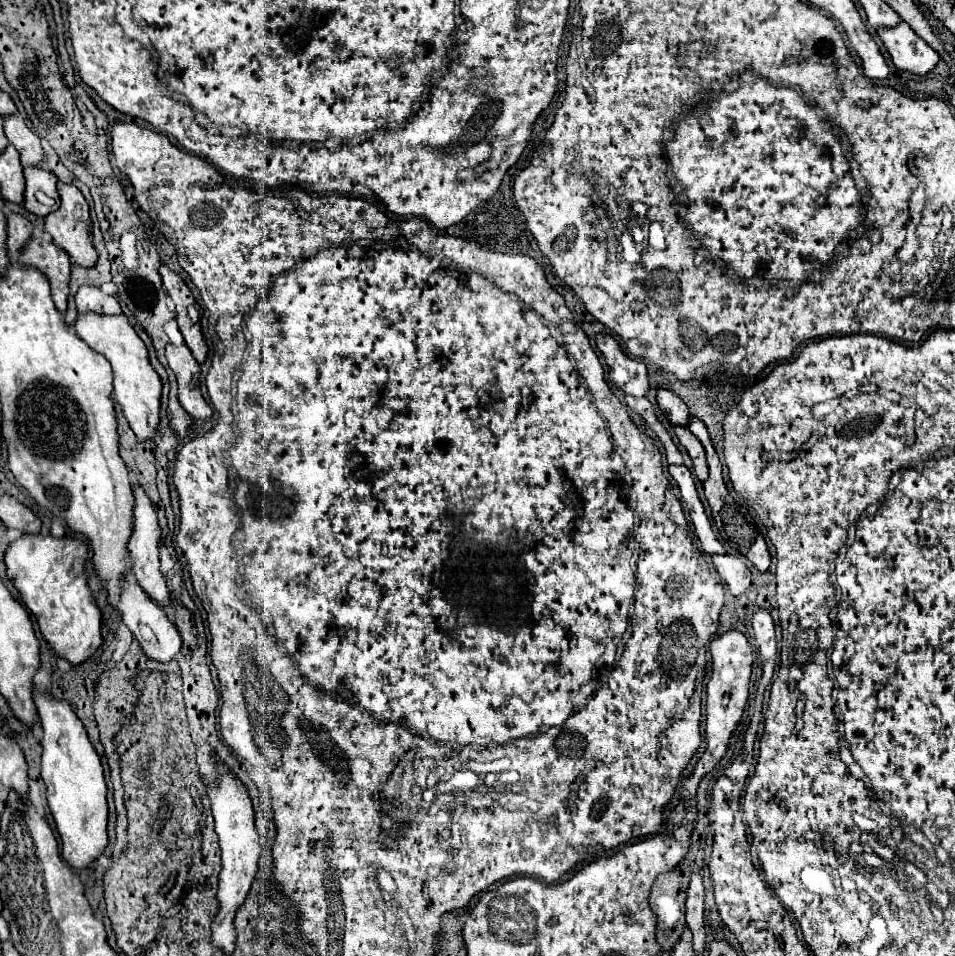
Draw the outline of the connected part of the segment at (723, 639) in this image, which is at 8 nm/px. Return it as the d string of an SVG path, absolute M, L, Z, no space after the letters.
M727 631L709 645L711 659L713 659L713 673L707 683L707 751L699 759L695 773L689 779L683 779L683 789L687 797L697 797L697 787L701 779L723 759L731 733L735 731L741 715L745 711L749 699L749 681L751 681L751 665L753 665L753 649L747 643L745 635L739 631Z

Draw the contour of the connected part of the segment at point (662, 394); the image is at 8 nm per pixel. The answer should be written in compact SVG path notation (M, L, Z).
M667 389L657 391L657 403L665 417L671 421L671 425L687 425L689 423L689 407L683 403L681 397Z

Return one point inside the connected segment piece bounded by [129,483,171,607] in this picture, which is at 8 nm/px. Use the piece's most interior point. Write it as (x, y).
(144, 546)

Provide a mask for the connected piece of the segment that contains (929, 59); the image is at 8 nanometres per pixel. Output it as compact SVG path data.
M901 23L901 27L893 29L879 29L877 33L885 43L895 67L901 71L927 75L939 61L937 51L917 37L907 23Z

